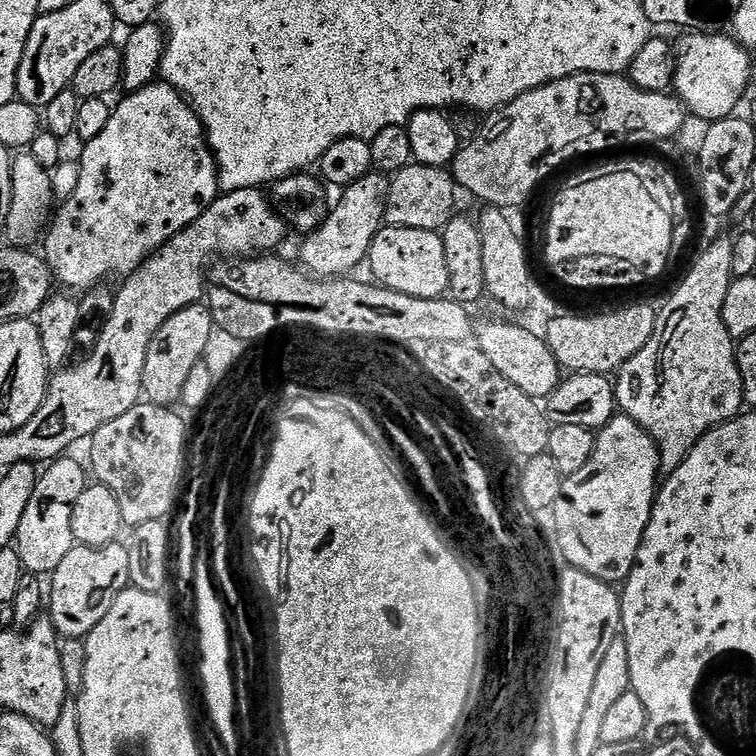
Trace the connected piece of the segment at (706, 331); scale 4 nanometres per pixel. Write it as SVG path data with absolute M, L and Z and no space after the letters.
M716 240L696 261L684 276L684 281L672 292L672 297L659 309L654 334L634 358L630 358L620 371L615 373L616 406L623 415L634 418L642 430L654 438L660 451L660 466L670 473L694 450L694 446L710 430L714 430L725 420L733 420L741 415L744 403L742 374L736 361L737 341L722 322L722 302L726 302L726 290L730 290L734 279L730 258L732 240Z

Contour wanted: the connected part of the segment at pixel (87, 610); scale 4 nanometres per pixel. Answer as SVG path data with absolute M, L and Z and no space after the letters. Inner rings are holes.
M116 541L110 543L102 548L90 548L84 545L75 545L65 558L62 558L62 563L53 573L51 573L50 580L52 580L52 590L48 592L48 606L50 602L50 609L48 615L52 619L56 633L63 639L85 639L89 633L102 622L102 618L109 613L113 608L114 600L118 594L123 592L125 588L129 587L131 580L129 578L130 558L129 550L125 543Z

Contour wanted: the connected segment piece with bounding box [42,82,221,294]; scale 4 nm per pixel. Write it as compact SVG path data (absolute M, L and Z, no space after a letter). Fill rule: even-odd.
M153 82L147 84L142 90L127 93L123 98L125 100L120 105L117 103L113 107L110 122L106 122L106 130L102 130L102 134L98 134L98 138L87 141L83 145L84 153L78 156L80 166L78 186L74 186L74 194L63 197L62 203L55 209L47 231L42 237L42 245L44 244L42 255L48 261L53 277L59 283L61 280L68 288L77 288L77 293L80 294L101 287L105 282L108 282L111 276L120 276L119 278L133 276L155 252L159 252L163 244L170 242L170 238L174 238L182 230L189 228L216 201L217 196L221 195L216 158L212 155L212 148L208 144L204 124L198 118L198 114L191 104L181 96L178 90L174 90L169 84L163 82Z

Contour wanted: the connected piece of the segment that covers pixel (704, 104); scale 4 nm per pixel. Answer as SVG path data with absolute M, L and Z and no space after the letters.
M688 34L681 44L678 44L678 55L676 58L676 83L674 85L675 95L679 96L684 103L685 109L692 112L703 122L714 120L725 120L727 116L737 111L740 99L752 80L752 60L749 49L739 44L735 38L728 34Z

